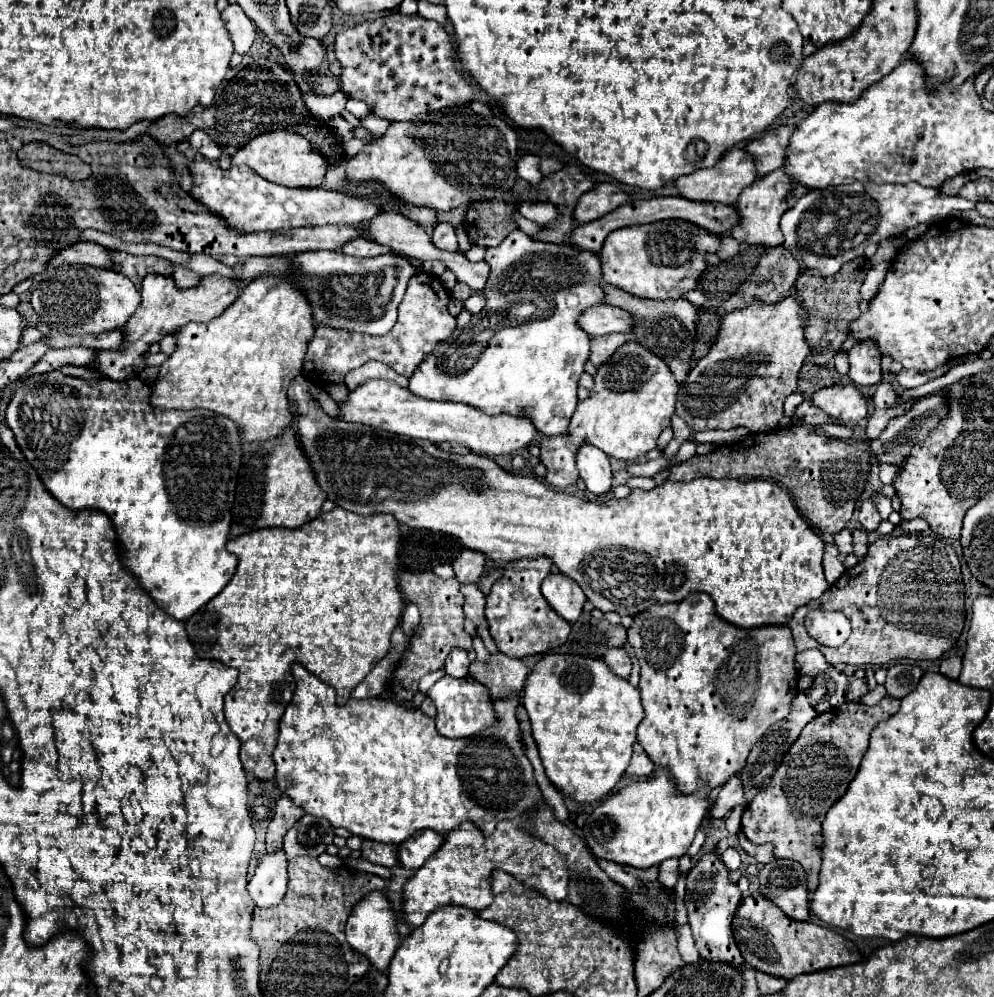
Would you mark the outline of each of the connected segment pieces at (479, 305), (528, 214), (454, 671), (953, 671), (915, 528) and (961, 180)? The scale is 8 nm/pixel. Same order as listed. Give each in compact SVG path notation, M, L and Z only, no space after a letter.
M474 293L470 299L466 299L466 301L464 301L466 311L470 311L472 315L476 315L480 309L484 309L484 305L486 305L486 301L484 301L484 297L482 297L480 293Z
M524 201L524 207L520 207L520 209L522 209L522 215L530 221L536 221L536 223L542 223L542 225L556 221L556 207L548 205L546 201L538 201L538 203Z
M452 649L452 653L446 657L444 673L452 677L466 677L468 675L468 653L464 649Z
M954 655L954 657L942 659L942 663L940 663L940 673L942 673L942 675L952 677L952 679L958 679L960 671L962 671L962 657Z
M916 517L916 519L902 519L896 527L898 527L900 531L904 531L904 533L922 533L922 531L928 531L928 529L930 529L928 521L924 521L922 517Z
M956 175L956 177L952 177L952 179L948 179L948 181L944 181L944 185L942 185L942 193L946 193L946 195L958 195L958 191L966 185L970 181L970 175Z

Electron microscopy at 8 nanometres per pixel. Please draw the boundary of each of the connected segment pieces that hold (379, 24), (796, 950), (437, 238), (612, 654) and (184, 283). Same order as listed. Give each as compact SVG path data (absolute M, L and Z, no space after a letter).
M390 11L376 19L362 21L336 35L334 53L342 65L342 75L340 75L342 91L350 99L366 101L368 109L374 115L384 117L388 121L412 121L432 111L442 111L446 107L456 107L456 105L468 105L476 93L474 85L466 79L466 75L458 71L456 47L446 27L440 25L438 21L424 19L418 13L404 15L400 11Z
M762 893L742 899L732 919L732 933L744 961L752 965L756 971L764 971L774 977L792 979L802 973L852 965L860 961L860 953L850 939L842 937L832 929L818 927L810 921L792 921L790 917L786 917L786 913L782 913L780 907L772 905L772 901L768 901L768 897L764 897Z
M438 223L434 227L434 233L432 233L432 243L438 247L438 249L444 249L444 251L458 251L458 241L456 241L456 231L450 223Z
M620 647L620 649L608 649L608 653L604 655L604 661L606 661L606 665L608 665L618 677L628 679L630 671L632 671L632 661L630 661L630 657L628 657L628 653L626 653L624 647Z
M175 264L173 268L173 278L176 281L176 285L181 289L187 289L198 285L200 279L203 277L202 274L190 271L178 264Z

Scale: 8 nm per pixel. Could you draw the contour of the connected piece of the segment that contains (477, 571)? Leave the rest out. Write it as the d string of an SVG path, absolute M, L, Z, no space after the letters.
M466 549L452 565L454 565L454 573L456 573L456 579L460 583L476 583L480 579L480 575L484 573L484 563L486 563L486 557L478 551L472 551L472 549Z

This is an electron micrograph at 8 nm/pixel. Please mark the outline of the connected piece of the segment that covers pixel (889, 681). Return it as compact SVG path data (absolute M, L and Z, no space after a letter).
M908 663L890 665L886 671L888 671L888 677L884 683L886 691L890 697L896 697L896 699L902 699L910 691L914 691L920 677L924 675L924 671L918 665L908 665Z

